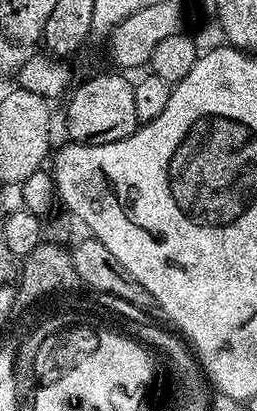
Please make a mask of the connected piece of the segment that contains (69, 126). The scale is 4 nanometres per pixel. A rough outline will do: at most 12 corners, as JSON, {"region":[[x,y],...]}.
{"region":[[89,79],[65,107],[75,143],[126,139],[139,126],[134,84]]}

